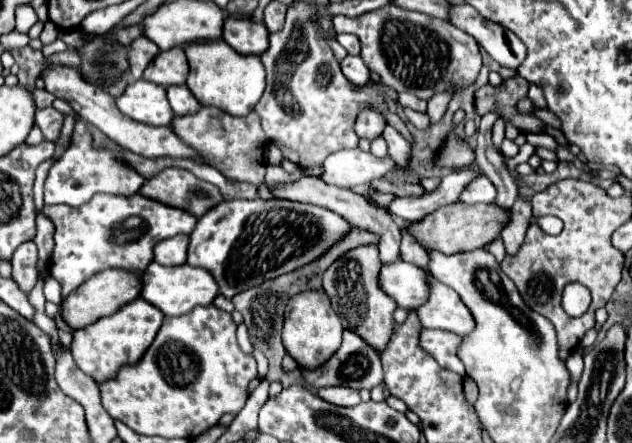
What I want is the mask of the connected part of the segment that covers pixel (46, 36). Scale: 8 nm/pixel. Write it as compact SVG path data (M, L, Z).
M46 21L44 29L40 35L40 40L44 45L48 45L58 38L58 27L50 21Z

